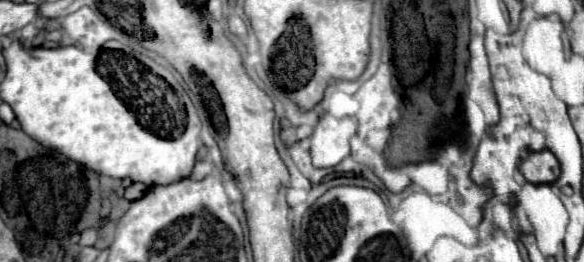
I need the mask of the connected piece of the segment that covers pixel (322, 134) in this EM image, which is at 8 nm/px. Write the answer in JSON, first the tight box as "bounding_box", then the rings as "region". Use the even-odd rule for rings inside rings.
{"bounding_box":[310,113,356,167],"region":[[[328,113],[322,115],[310,137],[310,155],[314,167],[334,167],[344,157],[348,157],[350,137],[356,133],[356,127],[356,117],[336,119]]]}

